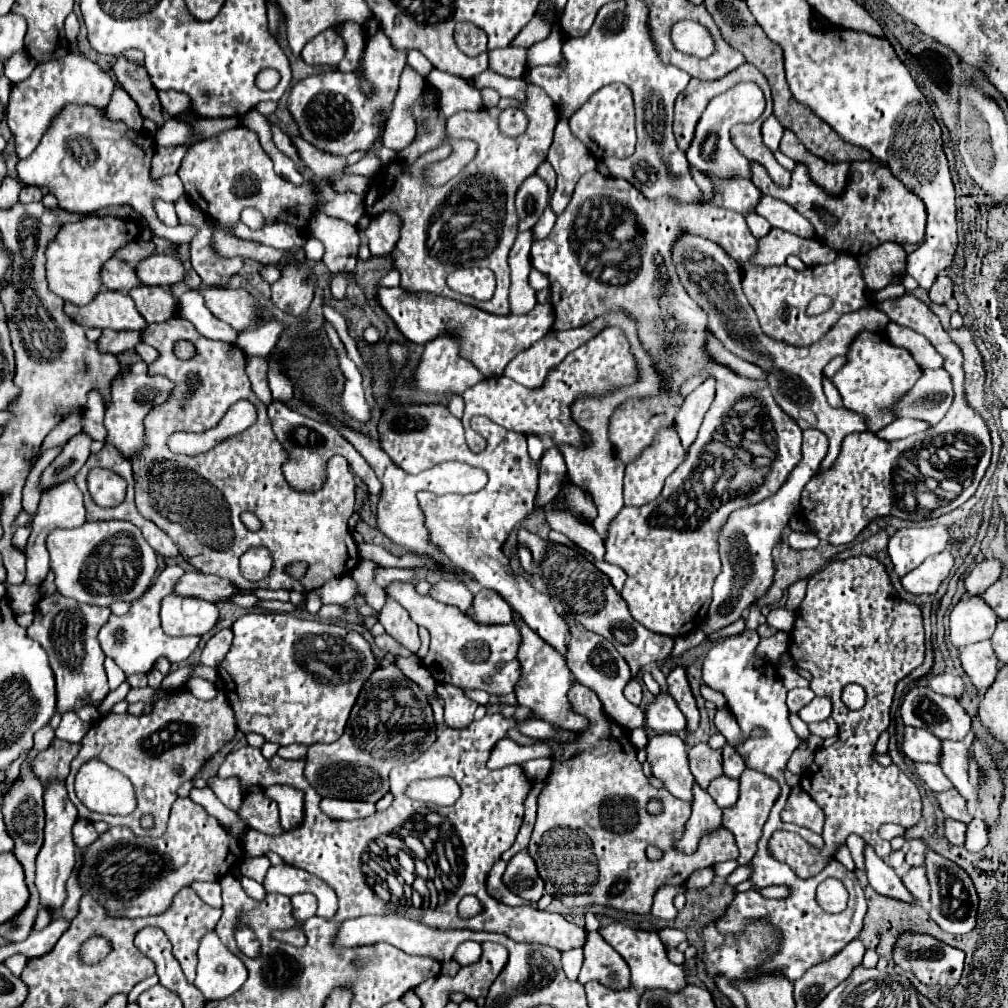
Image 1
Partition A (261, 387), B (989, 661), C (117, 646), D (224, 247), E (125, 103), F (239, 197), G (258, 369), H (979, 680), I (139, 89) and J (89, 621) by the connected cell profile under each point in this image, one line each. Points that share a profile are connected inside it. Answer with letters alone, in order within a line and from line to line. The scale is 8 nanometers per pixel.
A G
B H
C
D F
E
I
J

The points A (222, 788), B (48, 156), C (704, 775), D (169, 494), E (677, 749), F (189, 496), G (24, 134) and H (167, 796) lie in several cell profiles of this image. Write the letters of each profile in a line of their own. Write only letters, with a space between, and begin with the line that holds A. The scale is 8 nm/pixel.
A
B
C
D F
E
G
H

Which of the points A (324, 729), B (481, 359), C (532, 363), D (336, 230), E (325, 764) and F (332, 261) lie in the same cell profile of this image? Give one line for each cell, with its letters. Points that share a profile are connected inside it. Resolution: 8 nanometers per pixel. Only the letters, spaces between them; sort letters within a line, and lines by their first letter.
A
B
C
D F
E

